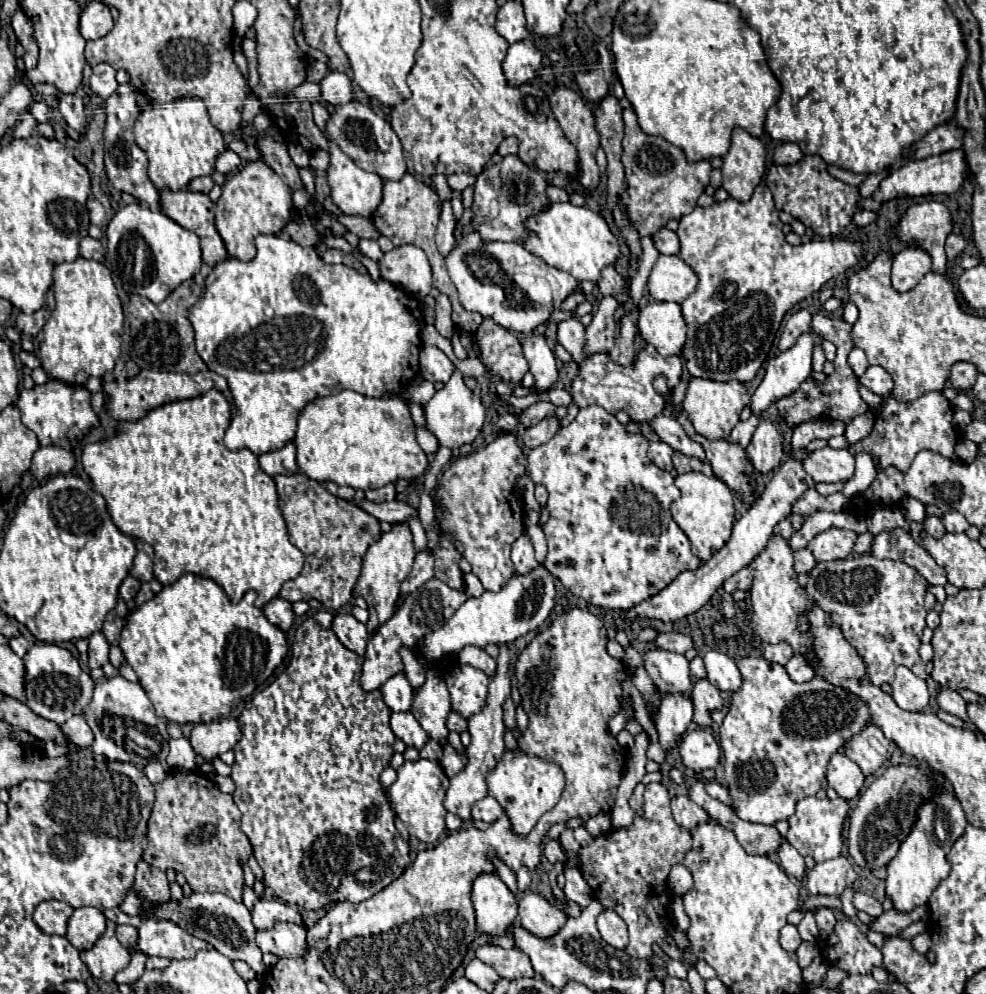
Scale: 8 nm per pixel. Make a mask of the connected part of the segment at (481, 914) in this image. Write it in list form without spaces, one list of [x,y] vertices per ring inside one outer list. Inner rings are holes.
[[[480,874],[472,886],[478,930],[486,936],[504,936],[516,918],[516,898],[496,874]]]

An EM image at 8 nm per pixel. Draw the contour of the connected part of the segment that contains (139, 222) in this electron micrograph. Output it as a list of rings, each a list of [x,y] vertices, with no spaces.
[[[128,204],[108,224],[106,264],[114,280],[122,282],[126,294],[140,294],[154,304],[160,304],[176,286],[200,272],[202,252],[200,238],[170,220],[160,210],[150,210],[146,204]]]

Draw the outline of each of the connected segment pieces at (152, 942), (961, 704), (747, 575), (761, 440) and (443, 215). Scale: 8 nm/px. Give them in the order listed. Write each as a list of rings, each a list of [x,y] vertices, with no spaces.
[[[146,918],[140,926],[140,938],[136,950],[146,956],[164,956],[168,960],[192,958],[200,950],[208,950],[210,944],[206,940],[196,940],[196,936],[184,932],[178,924],[170,920],[154,920]]]
[[[940,688],[940,692],[938,692],[938,704],[940,704],[940,708],[944,712],[948,712],[952,716],[958,716],[964,722],[970,722],[968,720],[968,712],[966,712],[968,704],[966,704],[966,700],[958,692],[948,690],[948,688]]]
[[[744,566],[738,574],[730,576],[730,578],[724,582],[724,590],[730,592],[730,594],[734,594],[738,588],[746,592],[746,590],[750,590],[752,580],[754,580],[754,568],[752,568],[752,566]]]
[[[762,420],[758,424],[758,428],[752,434],[752,440],[746,448],[746,456],[750,458],[750,462],[758,474],[768,474],[780,466],[780,462],[784,458],[782,438],[772,422]]]
[[[450,202],[442,204],[442,212],[440,212],[440,222],[436,226],[436,246],[440,250],[442,256],[448,256],[448,252],[452,252],[454,248],[454,216],[452,216],[452,206]]]

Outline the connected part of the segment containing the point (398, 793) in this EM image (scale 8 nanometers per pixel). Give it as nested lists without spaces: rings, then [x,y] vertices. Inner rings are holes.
[[[420,758],[418,762],[404,762],[398,768],[396,782],[388,788],[388,798],[396,816],[406,824],[408,832],[416,836],[420,842],[436,842],[440,834],[446,830],[444,796],[446,796],[448,784],[450,780],[438,762]]]

